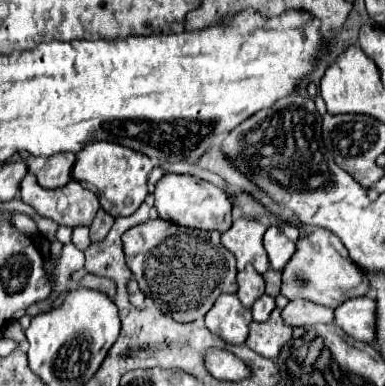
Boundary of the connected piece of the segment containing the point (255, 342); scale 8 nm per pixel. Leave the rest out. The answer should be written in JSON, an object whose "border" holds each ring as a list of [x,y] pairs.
{"border":[[[275,309],[265,323],[251,323],[247,347],[257,351],[259,355],[273,359],[279,355],[281,347],[289,341],[291,327],[281,321],[281,309]]]}

